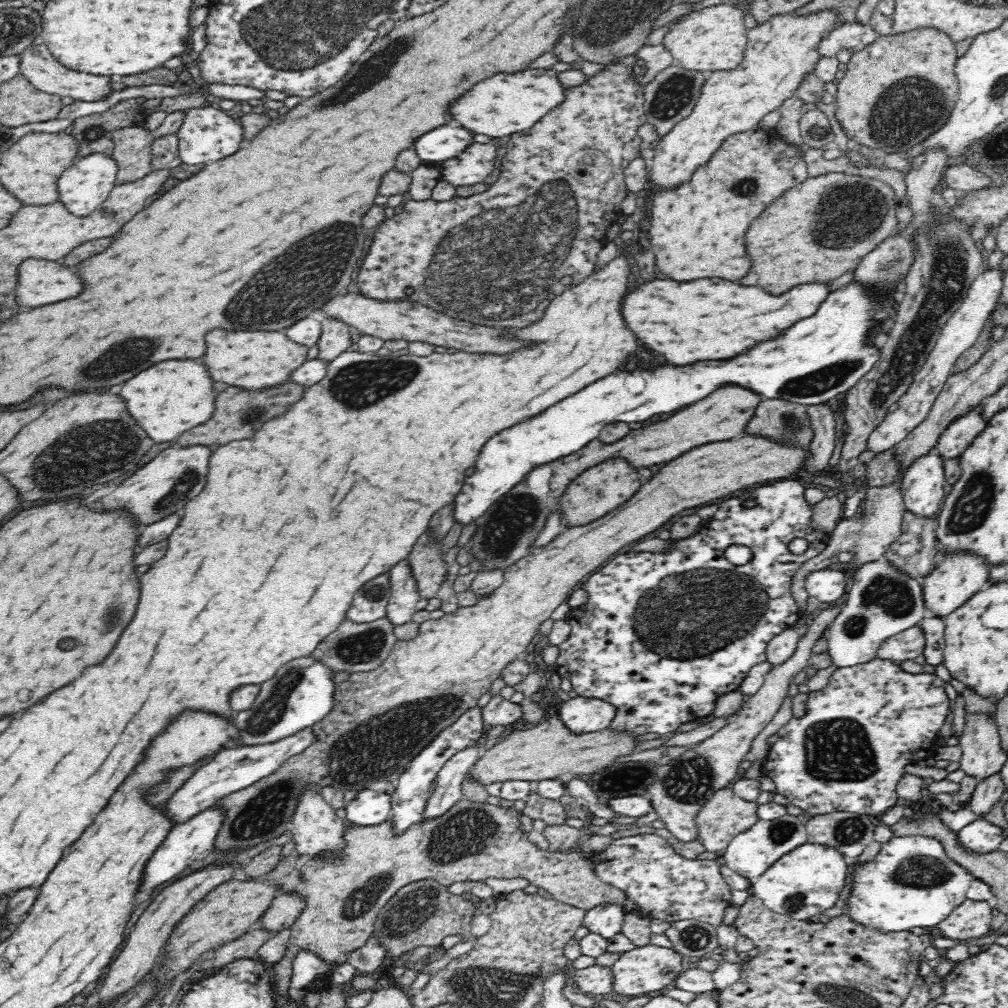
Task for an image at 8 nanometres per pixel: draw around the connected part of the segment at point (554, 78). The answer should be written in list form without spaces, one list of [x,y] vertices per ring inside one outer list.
[[[530,68],[526,72],[498,74],[478,82],[464,98],[454,104],[452,112],[456,122],[460,122],[464,128],[474,130],[476,134],[500,138],[500,143],[504,144],[510,135],[532,128],[538,120],[542,120],[542,116],[558,108],[566,98],[565,91],[556,70]]]

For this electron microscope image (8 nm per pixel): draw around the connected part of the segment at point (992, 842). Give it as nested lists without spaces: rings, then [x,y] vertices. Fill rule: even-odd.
[[[983,818],[967,824],[957,832],[957,835],[966,849],[976,853],[992,852],[998,849],[998,845],[1006,837],[1004,828]]]

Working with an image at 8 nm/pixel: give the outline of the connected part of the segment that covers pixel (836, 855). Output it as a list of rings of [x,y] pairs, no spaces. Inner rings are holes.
[[[810,843],[793,848],[770,865],[753,881],[750,894],[761,900],[764,907],[790,916],[795,920],[814,920],[836,906],[848,874],[849,859],[830,845]]]

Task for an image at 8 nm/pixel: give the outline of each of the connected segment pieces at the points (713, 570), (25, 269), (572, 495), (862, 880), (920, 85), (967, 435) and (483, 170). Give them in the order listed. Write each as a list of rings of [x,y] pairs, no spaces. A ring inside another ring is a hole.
[[[784,479],[769,484],[761,484],[753,490],[744,490],[740,496],[730,497],[727,500],[718,501],[718,510],[713,517],[704,520],[700,525],[700,530],[692,536],[673,540],[672,550],[657,553],[651,552],[627,552],[622,551],[613,555],[604,565],[581,584],[581,588],[589,594],[588,601],[580,607],[572,608],[567,613],[567,623],[571,626],[570,636],[560,644],[559,657],[555,662],[556,677],[567,678],[572,682],[572,688],[580,696],[594,697],[610,701],[616,707],[616,716],[610,727],[620,731],[632,731],[640,736],[654,737],[676,730],[685,722],[701,719],[704,716],[713,714],[714,701],[721,694],[736,690],[741,686],[741,682],[748,676],[749,670],[755,665],[767,660],[765,650],[768,643],[784,630],[791,628],[801,616],[800,606],[796,603],[790,585],[792,577],[797,571],[797,566],[803,562],[814,558],[820,554],[830,543],[831,534],[817,530],[812,526],[812,505],[805,499],[804,486],[794,479]],[[747,498],[756,498],[756,507],[748,509],[742,506],[742,502]],[[795,538],[805,538],[810,543],[810,547],[803,554],[797,557],[792,555],[787,546]],[[730,546],[745,546],[752,552],[751,559],[742,565],[734,565],[726,557],[726,550]]]
[[[26,260],[20,266],[20,282],[16,288],[18,294],[18,302],[24,306],[46,306],[46,304],[54,304],[60,300],[68,300],[74,298],[78,294],[82,294],[82,278],[72,272],[68,266],[58,264],[58,262],[50,262],[50,260]]]
[[[614,456],[610,460],[604,460],[601,464],[584,470],[582,474],[574,478],[559,498],[558,507],[569,527],[585,525],[620,508],[638,492],[641,486],[638,468],[627,462],[626,458]]]
[[[896,836],[882,844],[877,857],[866,866],[860,867],[856,862],[854,880],[855,889],[848,899],[850,918],[864,927],[872,927],[879,931],[929,931],[938,926],[959,905],[962,905],[967,891],[975,881],[970,873],[960,864],[956,864],[945,855],[942,845],[928,836]]]
[[[922,27],[895,35],[880,35],[864,51],[852,55],[851,60],[846,63],[844,78],[837,82],[838,92],[835,97],[836,117],[850,143],[870,146],[877,153],[903,155],[930,136],[934,130],[938,130],[946,122],[958,98],[958,82],[954,76],[956,58],[956,44],[952,42],[950,35],[934,27]],[[924,82],[932,90],[930,96],[924,96]]]
[[[982,405],[970,408],[970,412],[952,420],[938,437],[934,447],[945,460],[946,458],[959,458],[972,439],[986,428],[987,420],[982,416],[982,413]]]
[[[470,144],[466,152],[458,158],[444,160],[441,179],[455,187],[478,184],[482,182],[492,170],[496,162],[496,152],[499,144]]]

